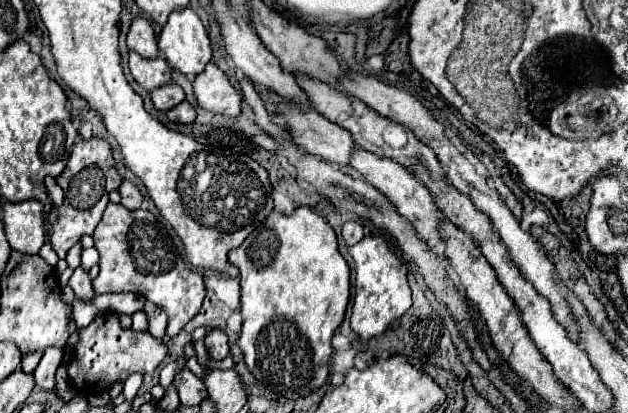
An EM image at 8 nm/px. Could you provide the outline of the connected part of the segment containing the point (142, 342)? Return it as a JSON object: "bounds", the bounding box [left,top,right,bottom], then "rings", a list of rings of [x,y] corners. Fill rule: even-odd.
{"bounds":[69,311,167,395],"rings":[[[115,311],[99,313],[85,329],[79,329],[79,341],[69,363],[69,379],[81,395],[87,395],[87,387],[89,393],[101,393],[109,385],[125,381],[131,373],[153,373],[167,355],[167,347],[161,339],[121,327],[119,317]]]}

